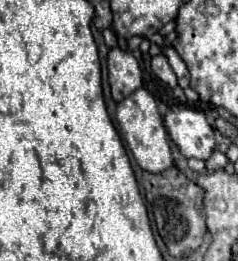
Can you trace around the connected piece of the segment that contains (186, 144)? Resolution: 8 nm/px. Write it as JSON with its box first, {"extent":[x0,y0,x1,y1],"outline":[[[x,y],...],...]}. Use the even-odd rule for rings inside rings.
{"extent":[162,107,216,161],"outline":[[[190,107],[168,109],[162,119],[170,139],[176,143],[184,157],[196,157],[206,161],[212,155],[216,145],[214,131],[202,111]]]}

